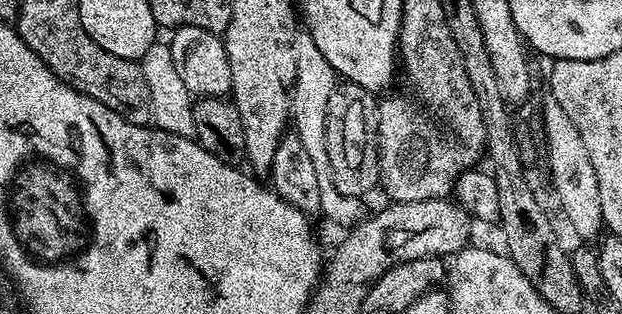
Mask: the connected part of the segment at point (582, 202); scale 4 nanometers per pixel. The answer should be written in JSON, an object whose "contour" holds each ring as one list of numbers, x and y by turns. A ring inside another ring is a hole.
{"contour":[[550,96,545,97,540,118,544,121,544,142,548,145,548,172,552,176,556,198,560,201,560,210,580,240,599,239,602,231,602,200,598,197,598,176,594,176,594,164,590,164,590,156,586,156,582,135,578,128,574,128,570,116,566,116,566,112,562,112,560,105]]}

